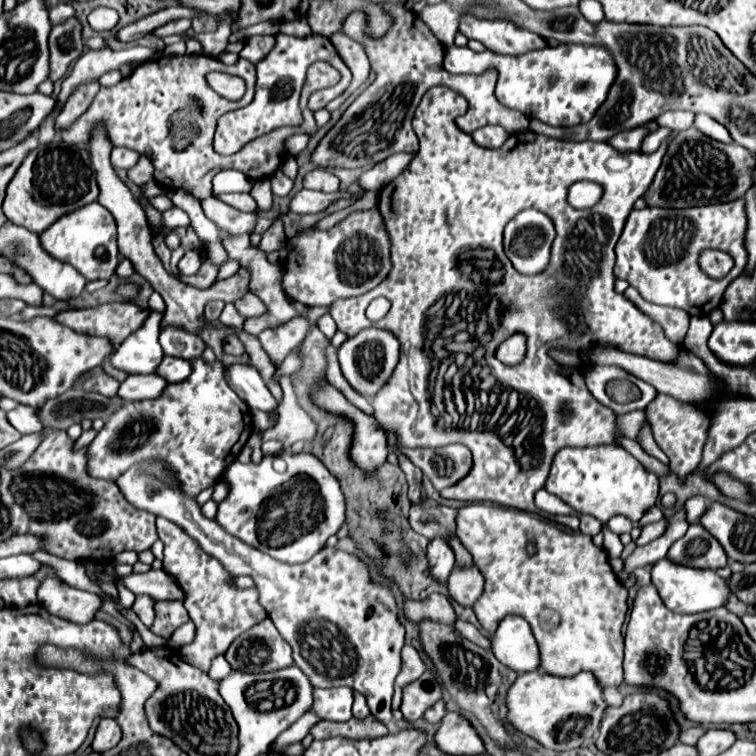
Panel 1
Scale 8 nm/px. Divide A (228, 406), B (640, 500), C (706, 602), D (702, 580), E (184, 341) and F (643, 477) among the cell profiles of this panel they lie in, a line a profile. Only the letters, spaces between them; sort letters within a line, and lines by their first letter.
A
B F
C D
E

